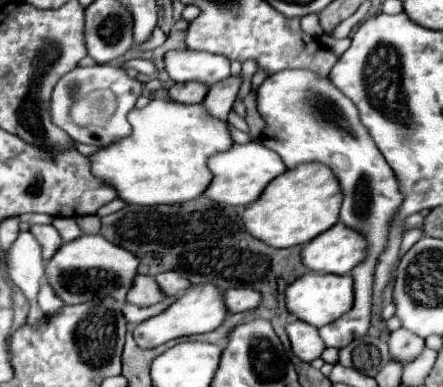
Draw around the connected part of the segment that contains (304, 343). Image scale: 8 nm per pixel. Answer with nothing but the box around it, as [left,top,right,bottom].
[286,320,326,362]

